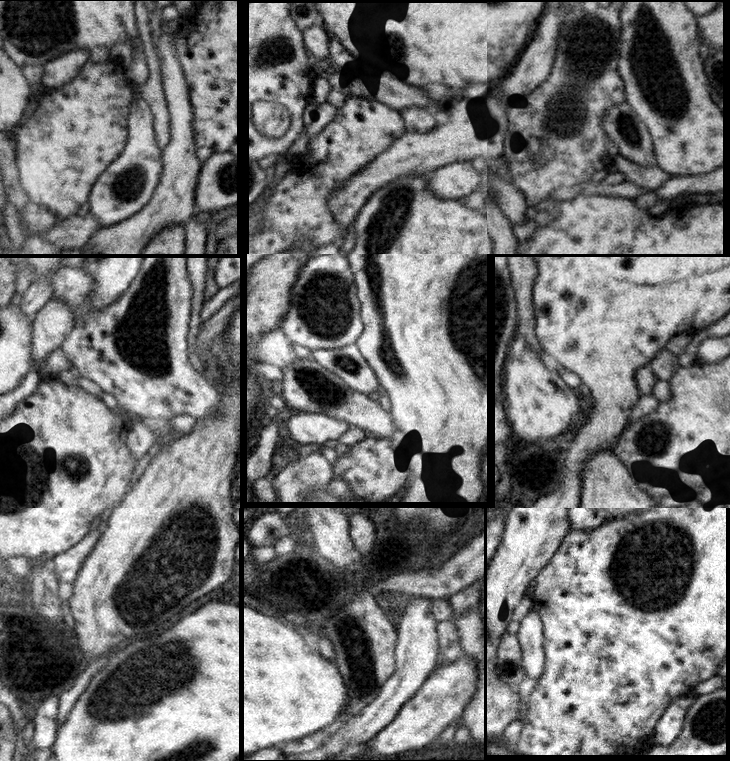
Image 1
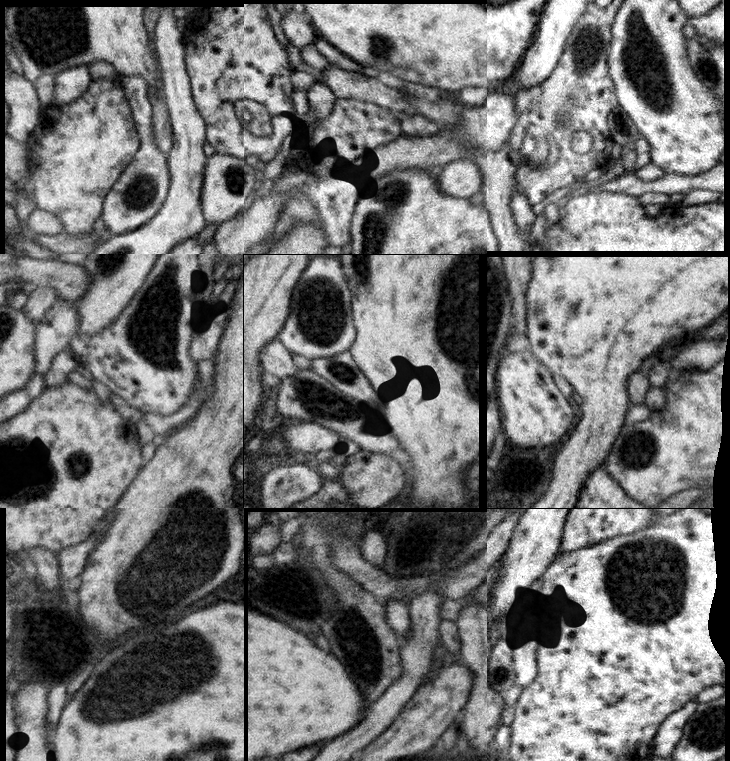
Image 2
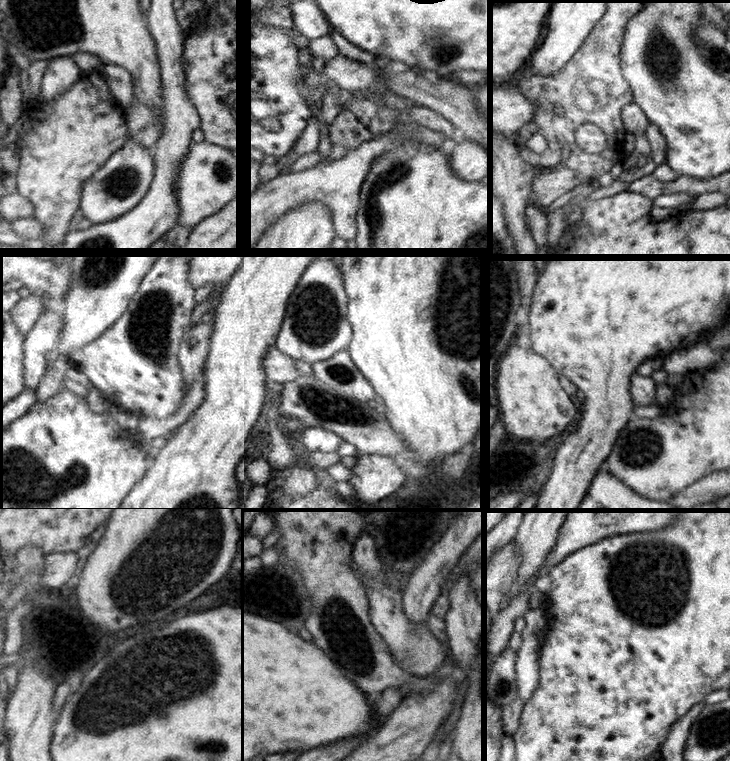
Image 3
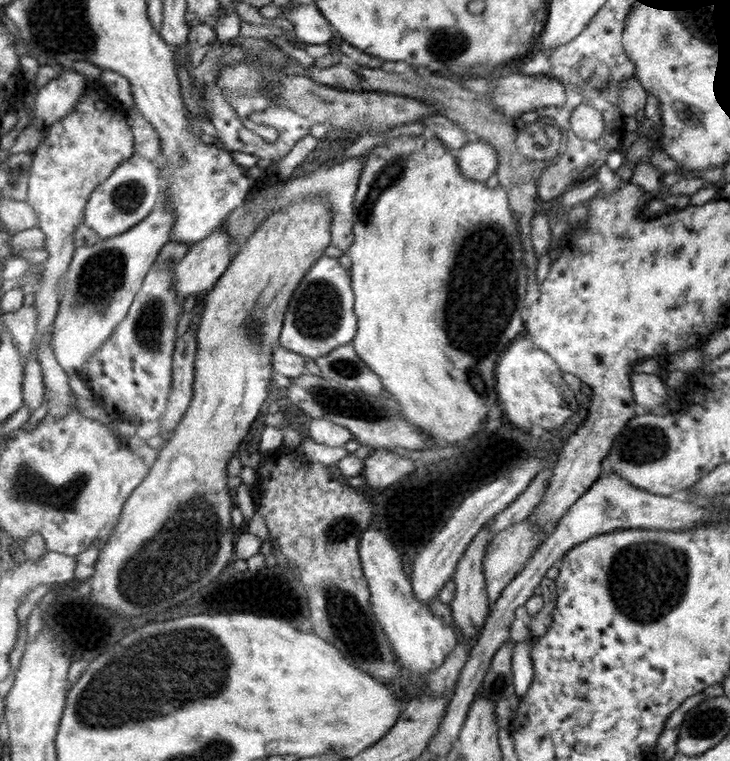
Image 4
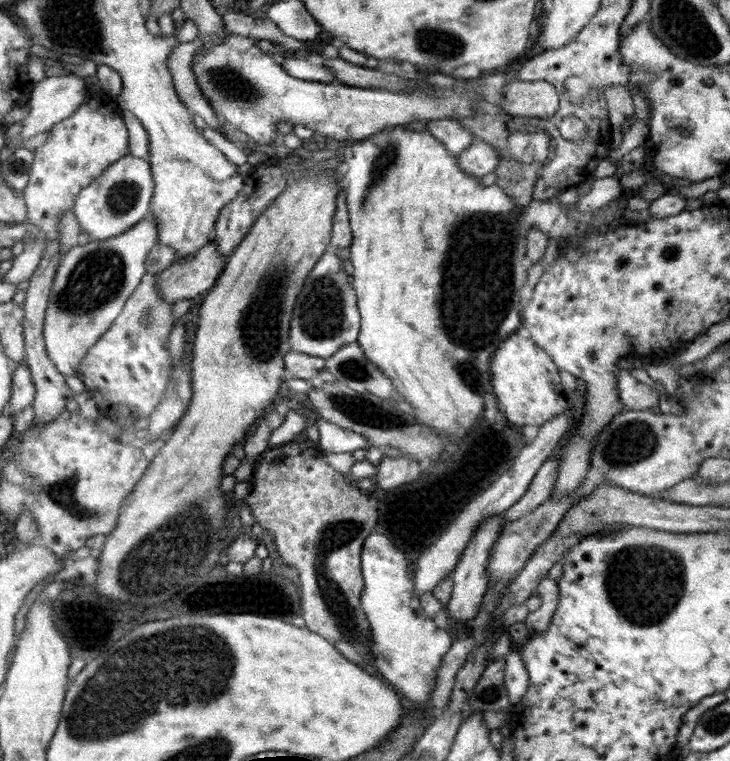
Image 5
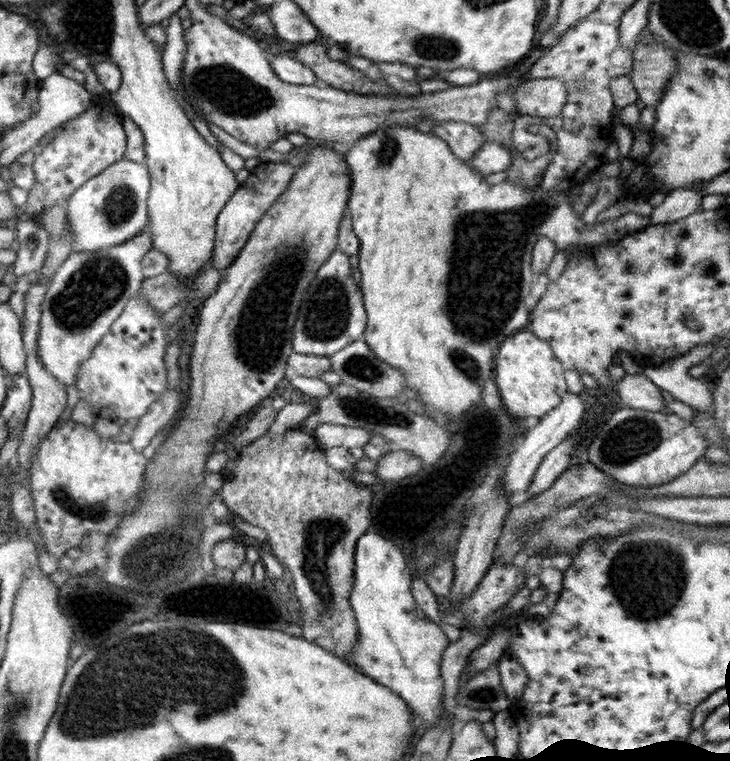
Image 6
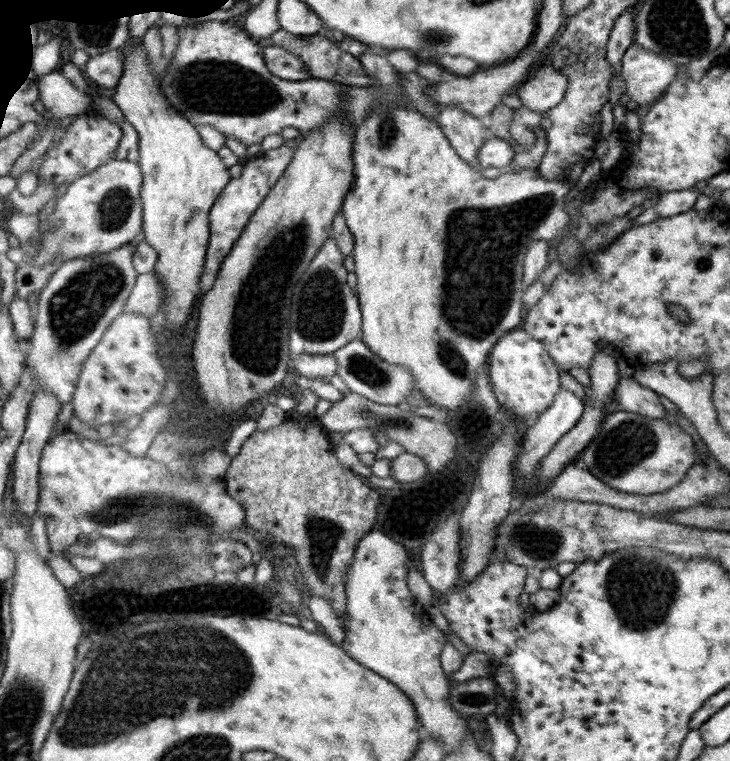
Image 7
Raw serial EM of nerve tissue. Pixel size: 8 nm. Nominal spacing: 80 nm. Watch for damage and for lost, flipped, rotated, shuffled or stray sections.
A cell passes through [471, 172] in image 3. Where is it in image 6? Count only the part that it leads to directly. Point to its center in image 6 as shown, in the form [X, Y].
[492, 158]

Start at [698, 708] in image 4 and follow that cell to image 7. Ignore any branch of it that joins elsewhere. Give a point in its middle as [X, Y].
[720, 727]

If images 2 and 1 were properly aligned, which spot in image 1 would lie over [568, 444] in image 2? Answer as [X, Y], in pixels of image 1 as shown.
[575, 435]

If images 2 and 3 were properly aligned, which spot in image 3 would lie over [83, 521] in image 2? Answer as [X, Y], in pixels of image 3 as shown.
[76, 527]

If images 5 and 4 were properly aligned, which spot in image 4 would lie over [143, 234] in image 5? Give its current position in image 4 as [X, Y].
[145, 237]

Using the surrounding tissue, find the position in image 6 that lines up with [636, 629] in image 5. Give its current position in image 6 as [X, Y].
[642, 622]

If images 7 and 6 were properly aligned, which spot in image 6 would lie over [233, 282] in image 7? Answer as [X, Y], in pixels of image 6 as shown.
[237, 288]

